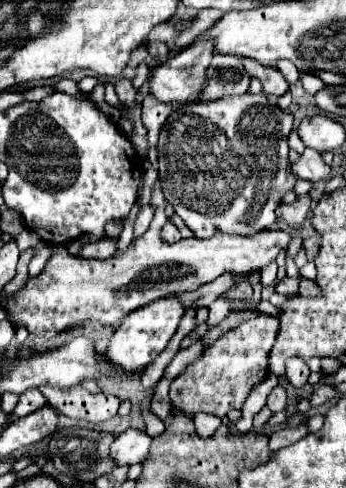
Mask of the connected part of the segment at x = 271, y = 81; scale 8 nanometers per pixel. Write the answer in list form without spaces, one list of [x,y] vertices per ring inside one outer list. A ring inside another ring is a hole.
[[[242,59],[246,71],[250,71],[252,77],[258,77],[262,81],[264,87],[264,95],[274,95],[280,97],[284,93],[288,93],[288,83],[286,79],[282,79],[282,75],[278,75],[278,71],[274,67],[264,67],[260,63],[254,63],[252,59]]]

